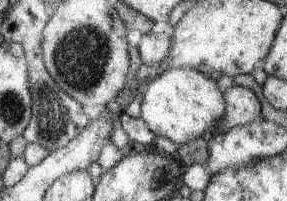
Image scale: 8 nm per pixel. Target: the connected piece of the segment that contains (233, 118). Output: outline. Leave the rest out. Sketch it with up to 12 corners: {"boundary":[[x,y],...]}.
{"boundary":[[250,88],[223,92],[225,119],[244,126],[261,116],[263,105]]}

